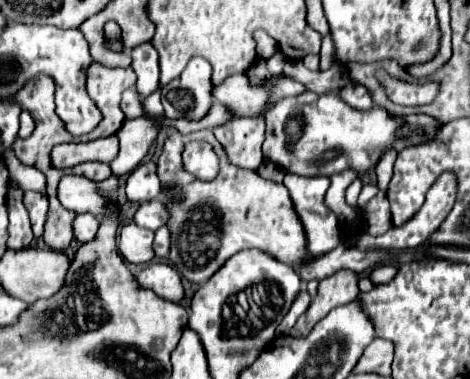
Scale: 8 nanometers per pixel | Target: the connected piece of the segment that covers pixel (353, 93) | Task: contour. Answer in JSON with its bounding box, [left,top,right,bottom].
[340,83,372,111]

